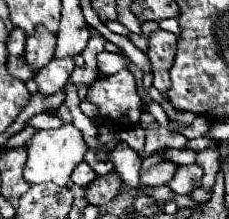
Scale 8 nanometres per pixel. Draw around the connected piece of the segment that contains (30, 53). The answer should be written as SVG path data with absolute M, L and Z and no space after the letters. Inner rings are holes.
M37 28L37 32L29 36L25 42L27 66L31 70L39 70L45 64L49 64L49 60L53 60L53 48L55 48L55 34L45 28Z

